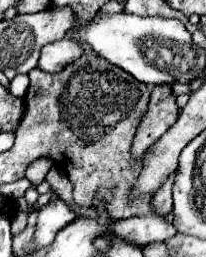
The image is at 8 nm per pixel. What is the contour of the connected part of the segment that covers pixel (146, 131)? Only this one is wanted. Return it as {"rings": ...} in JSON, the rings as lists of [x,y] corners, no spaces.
{"rings":[[[155,86],[151,92],[151,100],[147,106],[145,116],[141,118],[141,124],[137,128],[137,134],[133,138],[133,158],[139,160],[145,150],[159,140],[163,132],[167,132],[179,116],[179,108],[175,104],[175,96],[169,86]]]}

